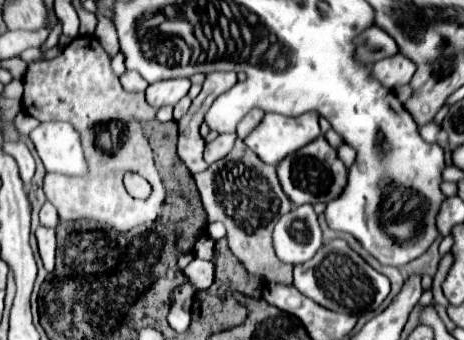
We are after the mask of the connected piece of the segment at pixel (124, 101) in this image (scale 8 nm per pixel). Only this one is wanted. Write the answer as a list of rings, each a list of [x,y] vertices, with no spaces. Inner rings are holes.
[[[79,36],[53,60],[29,62],[23,80],[23,108],[27,114],[39,122],[61,122],[67,120],[79,134],[89,162],[89,174],[85,178],[47,174],[45,176],[45,196],[55,204],[59,218],[63,222],[73,220],[97,220],[115,228],[117,232],[129,232],[135,226],[153,226],[161,216],[161,206],[165,202],[165,186],[153,162],[151,142],[145,134],[149,120],[155,120],[157,110],[145,102],[143,92],[125,92],[111,68],[111,58],[103,50],[97,38]],[[113,122],[123,124],[123,136],[115,152],[103,152],[97,144],[97,128]],[[125,172],[141,174],[151,186],[153,194],[147,200],[135,200],[127,194],[123,186]]]

